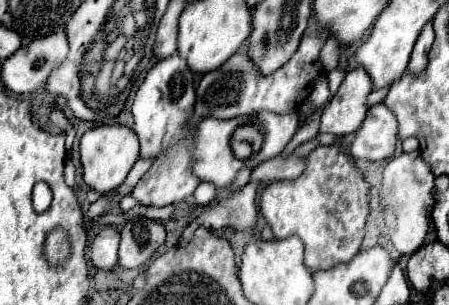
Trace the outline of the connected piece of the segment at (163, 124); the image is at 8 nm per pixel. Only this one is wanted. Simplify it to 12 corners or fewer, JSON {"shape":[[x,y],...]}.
{"shape":[[176,53],[136,91],[140,157],[166,153],[184,135],[194,75]]}

